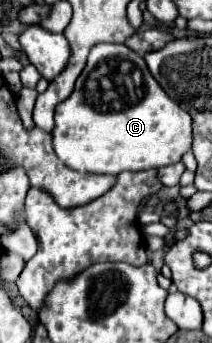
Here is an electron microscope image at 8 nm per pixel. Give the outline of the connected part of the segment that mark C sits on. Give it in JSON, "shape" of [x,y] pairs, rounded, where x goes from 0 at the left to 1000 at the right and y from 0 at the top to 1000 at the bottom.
{"shape":[[[462,128],[349,268],[264,309],[245,426],[264,455],[368,501],[547,513],[585,496],[764,490],[849,472],[906,431],[906,344],[792,286],[660,157],[585,128]]]}

